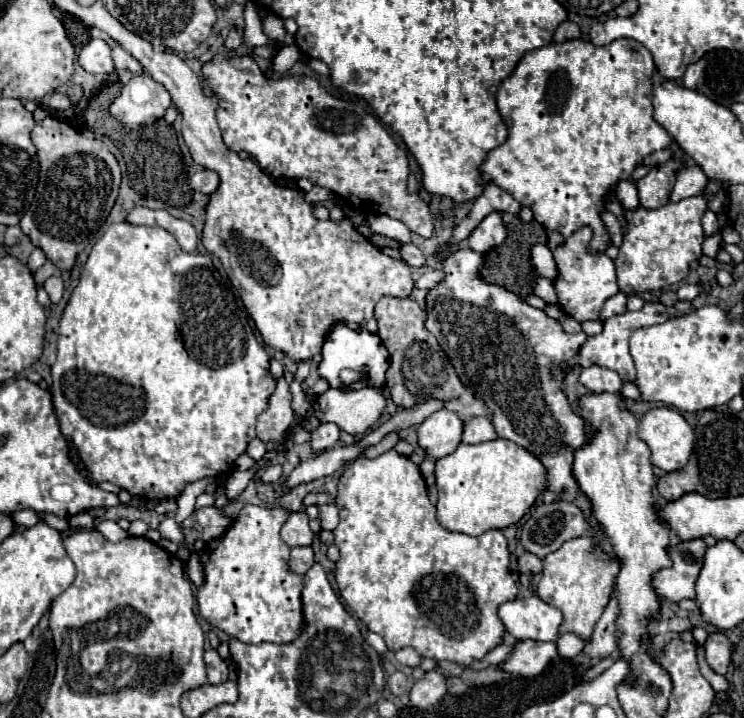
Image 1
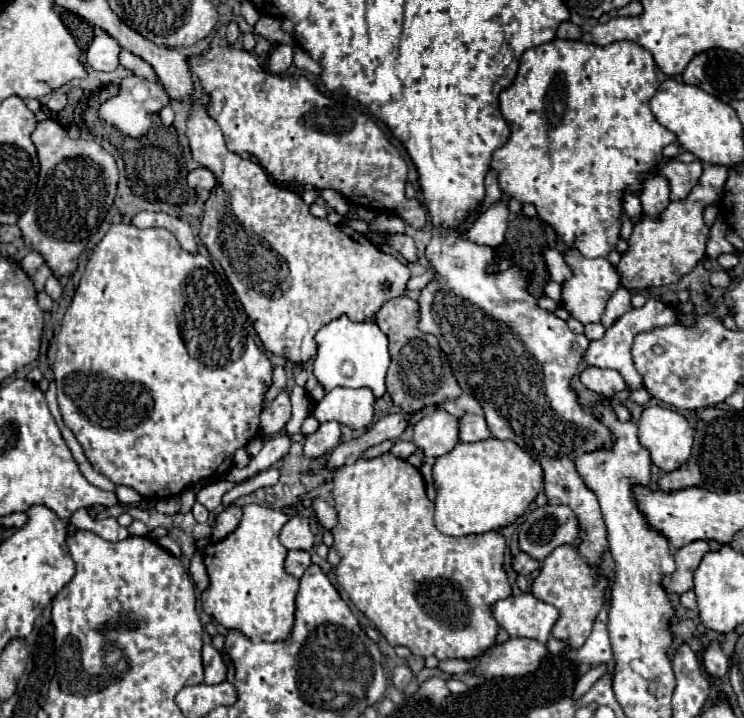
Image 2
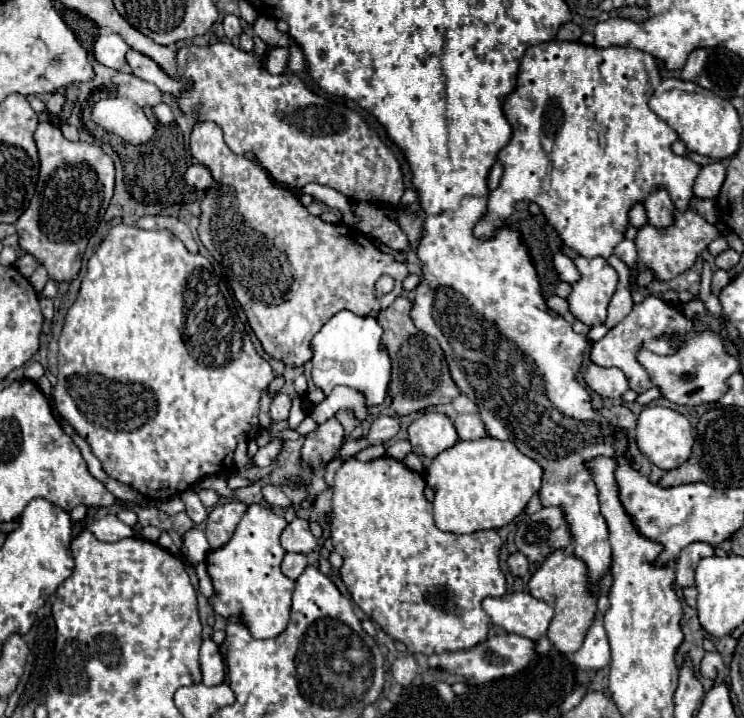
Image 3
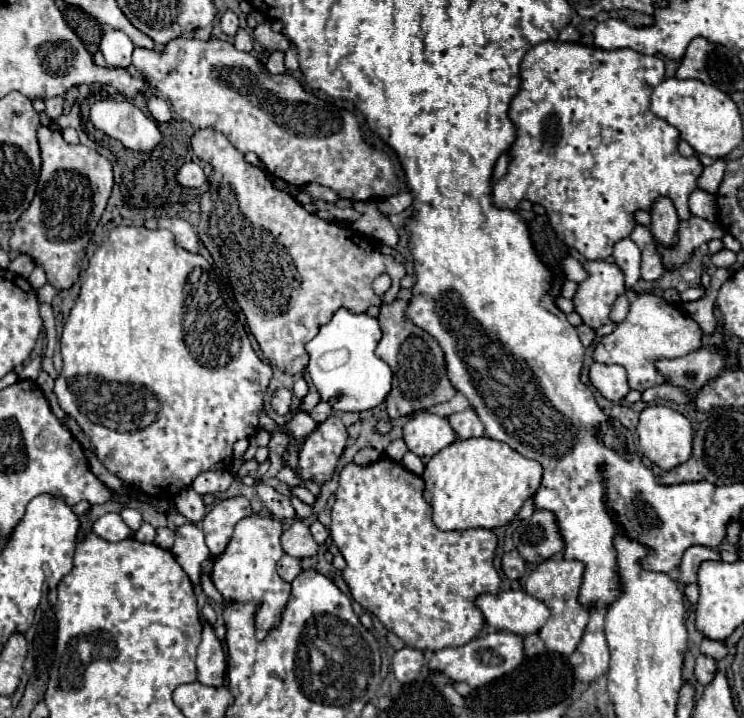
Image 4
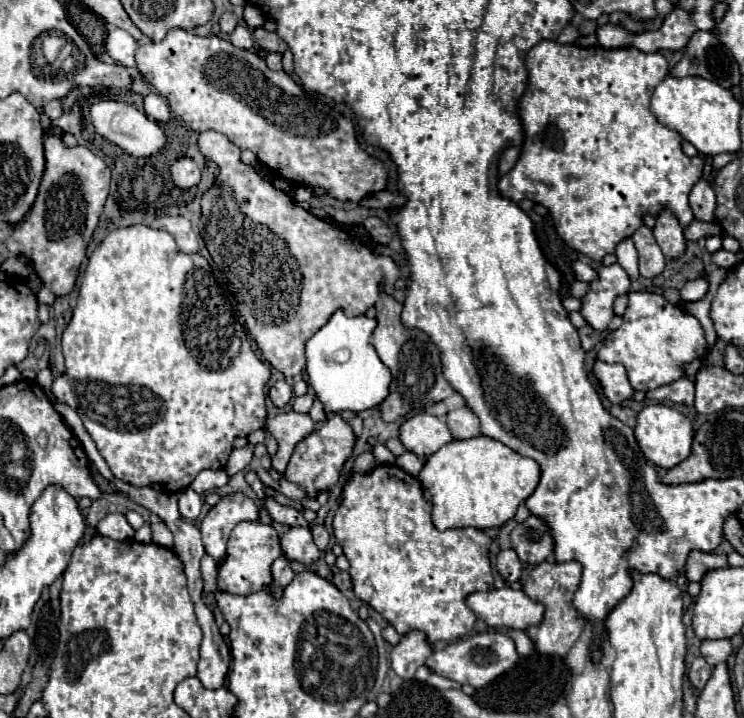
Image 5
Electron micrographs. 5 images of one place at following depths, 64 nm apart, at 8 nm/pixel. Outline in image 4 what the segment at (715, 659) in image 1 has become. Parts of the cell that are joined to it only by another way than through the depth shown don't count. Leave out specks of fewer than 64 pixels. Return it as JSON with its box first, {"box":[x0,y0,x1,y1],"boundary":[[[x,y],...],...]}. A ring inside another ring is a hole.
{"box":[696,656,718,684],"boundary":[[[698,656],[698,660],[696,660],[696,678],[698,678],[698,682],[700,684],[710,684],[712,682],[712,678],[714,678],[714,674],[716,674],[716,668],[718,668],[718,662],[714,660],[714,658],[710,658],[710,656]]]}

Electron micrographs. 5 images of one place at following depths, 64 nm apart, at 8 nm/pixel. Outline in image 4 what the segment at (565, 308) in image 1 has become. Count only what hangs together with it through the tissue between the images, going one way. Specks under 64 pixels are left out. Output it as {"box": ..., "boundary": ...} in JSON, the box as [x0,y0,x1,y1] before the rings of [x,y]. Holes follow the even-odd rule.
{"box":[572,260,624,328],"boundary":[[[586,260],[582,266],[588,278],[578,284],[572,298],[574,312],[580,314],[586,326],[598,328],[610,322],[610,308],[616,296],[624,292],[624,272],[616,264],[604,260]]]}

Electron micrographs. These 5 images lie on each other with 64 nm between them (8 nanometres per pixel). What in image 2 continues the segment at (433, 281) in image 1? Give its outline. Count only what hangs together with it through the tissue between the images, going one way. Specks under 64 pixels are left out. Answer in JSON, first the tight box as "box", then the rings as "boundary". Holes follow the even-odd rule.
{"box":[408,272,436,290],"boundary":[[[426,272],[426,274],[422,274],[422,276],[412,278],[412,280],[408,282],[408,290],[422,290],[430,280],[434,280],[434,276],[436,276],[436,272]]]}

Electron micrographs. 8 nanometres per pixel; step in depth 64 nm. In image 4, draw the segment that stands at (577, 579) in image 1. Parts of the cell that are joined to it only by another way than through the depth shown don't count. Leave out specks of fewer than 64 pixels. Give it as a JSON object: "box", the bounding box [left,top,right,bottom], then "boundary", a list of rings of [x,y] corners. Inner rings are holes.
{"box":[526,556,590,656],"boundary":[[[562,556],[548,558],[542,562],[526,580],[526,592],[538,600],[542,600],[550,608],[550,618],[544,624],[544,628],[538,632],[538,636],[544,640],[546,650],[558,652],[564,656],[570,656],[586,630],[588,618],[590,618],[590,606],[582,606],[578,602],[578,592],[582,586],[582,576],[584,576],[584,564],[580,560],[566,560]]]}

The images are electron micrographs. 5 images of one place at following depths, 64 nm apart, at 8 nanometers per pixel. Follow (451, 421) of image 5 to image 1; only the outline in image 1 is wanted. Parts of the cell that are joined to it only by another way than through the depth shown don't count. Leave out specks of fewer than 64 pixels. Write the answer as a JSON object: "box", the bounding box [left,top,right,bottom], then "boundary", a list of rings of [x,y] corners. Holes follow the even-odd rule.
{"box":[462,416,498,444],"boundary":[[[476,416],[476,418],[470,418],[470,420],[466,422],[462,442],[464,442],[464,444],[478,444],[478,442],[496,440],[496,438],[498,438],[498,434],[496,434],[496,428],[494,428],[492,420],[490,420],[490,418]]]}

